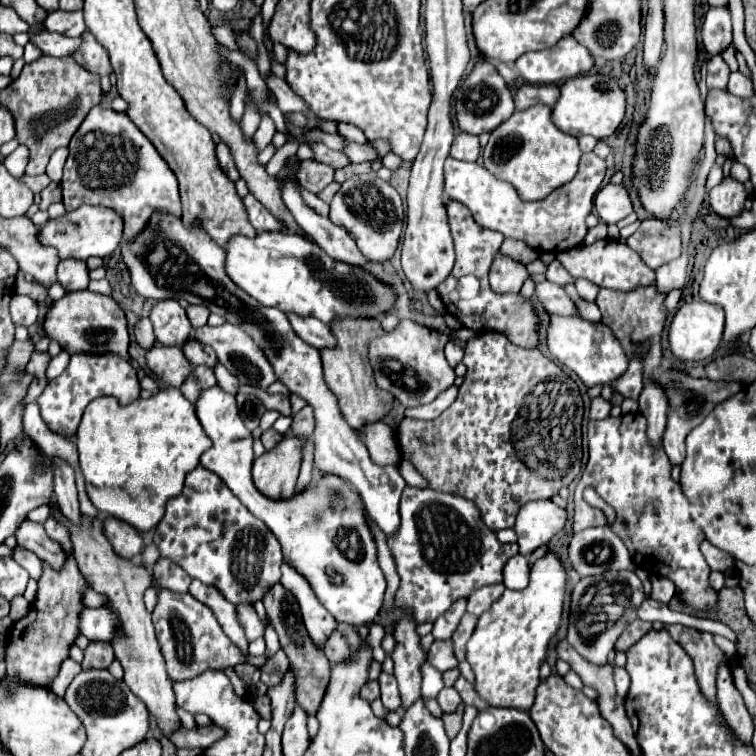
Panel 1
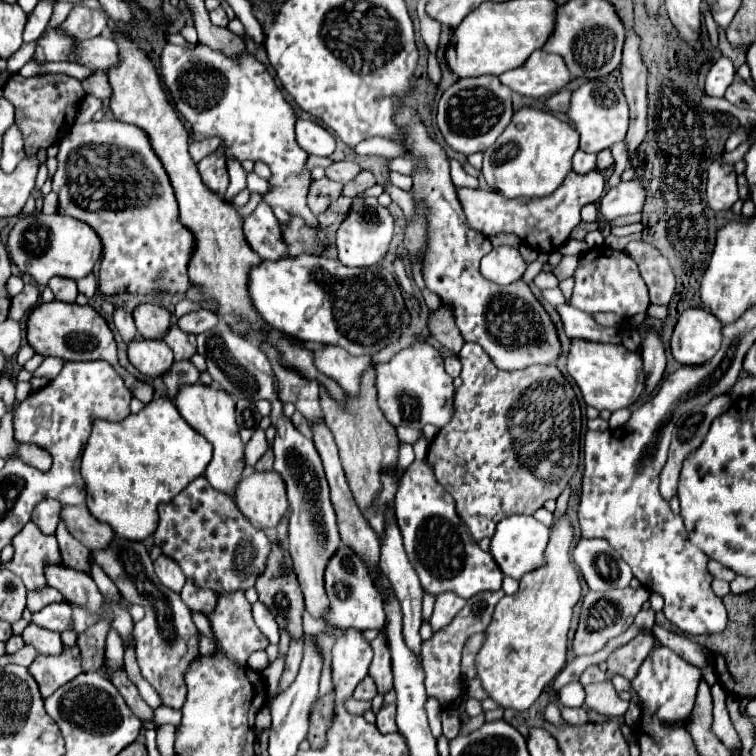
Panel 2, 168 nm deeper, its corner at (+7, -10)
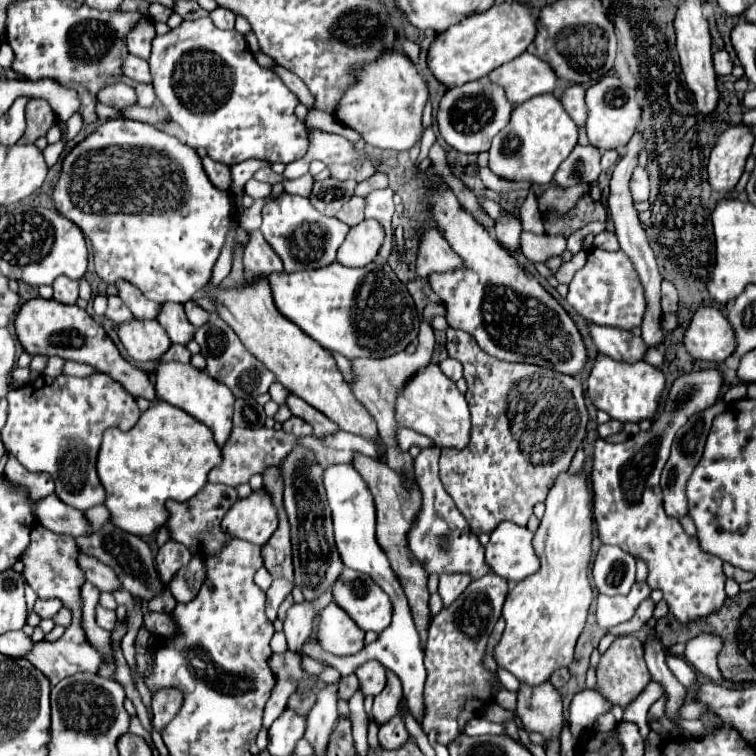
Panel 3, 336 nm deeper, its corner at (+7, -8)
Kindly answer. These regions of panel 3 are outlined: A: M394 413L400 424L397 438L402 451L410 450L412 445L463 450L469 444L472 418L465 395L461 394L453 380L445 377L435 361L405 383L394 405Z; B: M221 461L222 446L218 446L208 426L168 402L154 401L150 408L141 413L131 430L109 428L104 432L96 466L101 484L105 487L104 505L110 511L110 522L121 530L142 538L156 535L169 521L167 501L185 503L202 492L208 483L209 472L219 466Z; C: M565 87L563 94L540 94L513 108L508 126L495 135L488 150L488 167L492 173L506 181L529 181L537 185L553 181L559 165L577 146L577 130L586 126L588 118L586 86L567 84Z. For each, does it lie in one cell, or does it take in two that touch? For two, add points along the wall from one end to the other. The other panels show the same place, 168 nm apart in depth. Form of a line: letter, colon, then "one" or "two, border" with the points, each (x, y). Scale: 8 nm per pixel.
A: two, border (400, 427), (410, 428), (420, 433), (435, 445)
B: one
C: two, border (559, 94), (558, 96), (564, 110), (577, 129)

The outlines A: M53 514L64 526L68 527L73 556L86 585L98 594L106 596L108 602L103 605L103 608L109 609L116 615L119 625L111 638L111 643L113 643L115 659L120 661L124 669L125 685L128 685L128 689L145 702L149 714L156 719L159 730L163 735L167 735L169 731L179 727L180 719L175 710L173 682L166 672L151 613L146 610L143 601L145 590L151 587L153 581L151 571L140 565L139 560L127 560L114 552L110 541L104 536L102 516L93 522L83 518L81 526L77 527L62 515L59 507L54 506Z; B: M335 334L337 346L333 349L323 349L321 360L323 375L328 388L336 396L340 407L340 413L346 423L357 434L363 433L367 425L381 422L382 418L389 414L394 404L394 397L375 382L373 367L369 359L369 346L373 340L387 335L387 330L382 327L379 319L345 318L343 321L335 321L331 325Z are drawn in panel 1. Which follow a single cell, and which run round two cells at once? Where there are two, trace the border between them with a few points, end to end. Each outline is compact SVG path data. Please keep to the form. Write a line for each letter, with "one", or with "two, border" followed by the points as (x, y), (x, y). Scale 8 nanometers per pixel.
A: one
B: one

